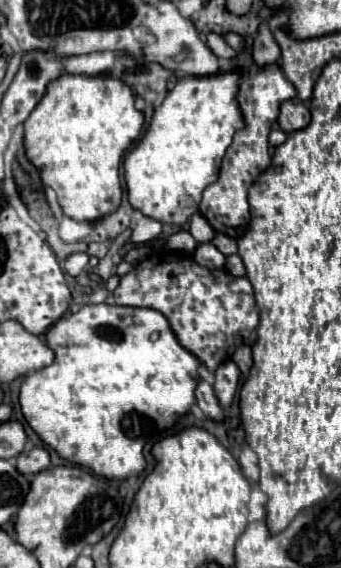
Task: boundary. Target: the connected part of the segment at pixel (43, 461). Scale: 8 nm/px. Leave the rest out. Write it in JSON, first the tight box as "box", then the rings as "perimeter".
{"box":[16,447,50,475],"perimeter":[[[34,447],[16,457],[16,469],[22,475],[36,475],[46,467],[50,467],[50,455],[42,447]]]}

